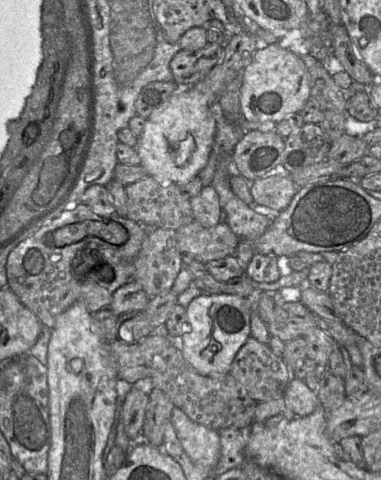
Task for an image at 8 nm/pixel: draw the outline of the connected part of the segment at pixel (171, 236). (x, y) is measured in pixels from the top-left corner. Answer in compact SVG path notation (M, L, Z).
M155 228L143 241L133 280L153 298L171 290L183 267L176 230Z

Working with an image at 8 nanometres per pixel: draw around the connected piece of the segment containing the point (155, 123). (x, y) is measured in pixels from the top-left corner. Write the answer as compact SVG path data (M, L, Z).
M194 87L180 88L146 119L136 151L140 165L160 185L184 185L207 165L213 150L216 120L213 107Z

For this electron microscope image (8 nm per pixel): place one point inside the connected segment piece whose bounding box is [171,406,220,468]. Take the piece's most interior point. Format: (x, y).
(202, 444)

